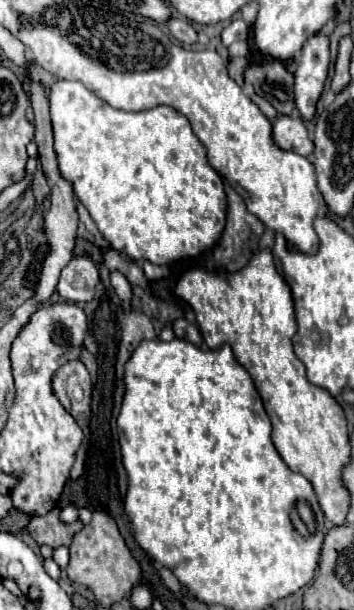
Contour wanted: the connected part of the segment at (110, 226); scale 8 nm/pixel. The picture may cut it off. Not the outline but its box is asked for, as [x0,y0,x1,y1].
[49,80,227,264]

